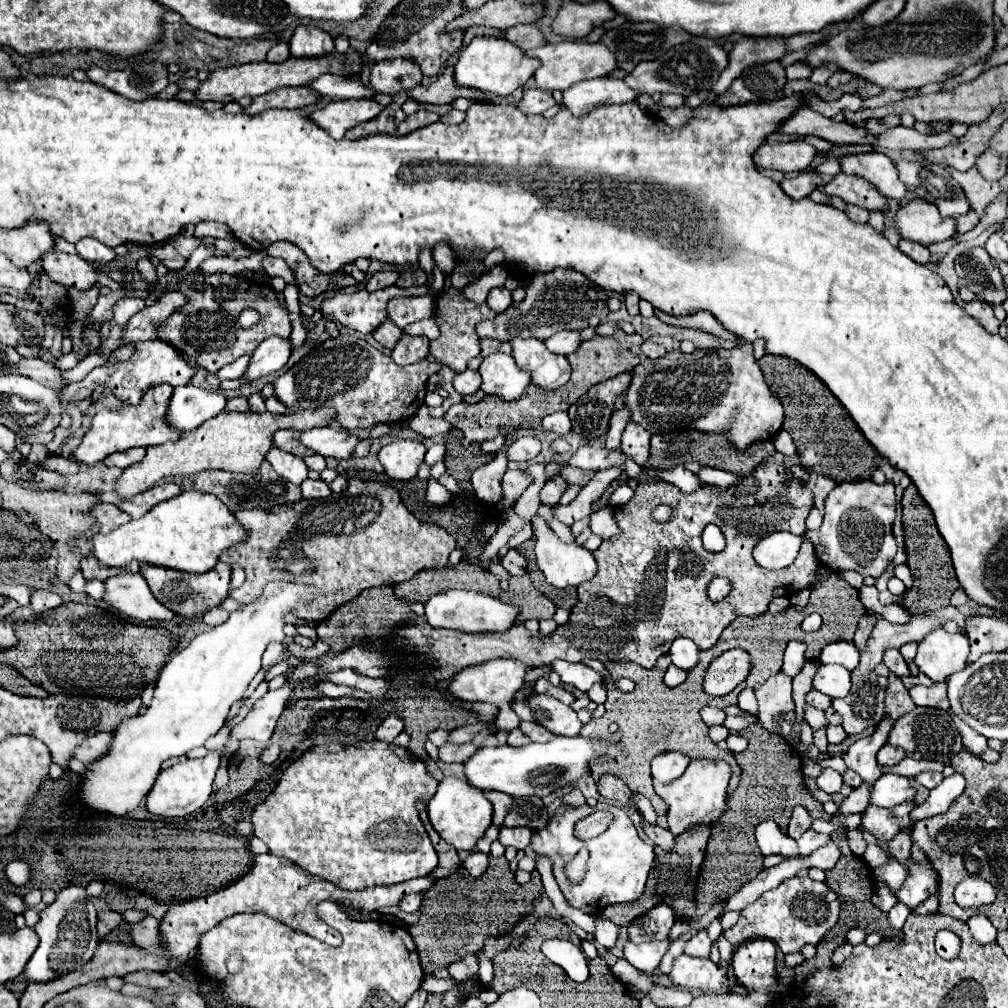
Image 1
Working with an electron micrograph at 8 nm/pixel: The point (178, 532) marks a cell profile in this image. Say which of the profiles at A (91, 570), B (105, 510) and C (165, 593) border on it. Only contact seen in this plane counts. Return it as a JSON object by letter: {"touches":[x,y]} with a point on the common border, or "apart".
{"A":{"touches":[111,565]},"B":{"touches":[114,528]},"C":{"touches":[178,569]}}

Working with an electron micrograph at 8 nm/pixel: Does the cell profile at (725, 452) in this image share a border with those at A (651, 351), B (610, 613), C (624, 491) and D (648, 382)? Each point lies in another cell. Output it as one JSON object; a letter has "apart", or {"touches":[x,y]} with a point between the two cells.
{"A":"apart","B":{"touches":[755,467]},"C":"apart","D":{"touches":[713,432]}}

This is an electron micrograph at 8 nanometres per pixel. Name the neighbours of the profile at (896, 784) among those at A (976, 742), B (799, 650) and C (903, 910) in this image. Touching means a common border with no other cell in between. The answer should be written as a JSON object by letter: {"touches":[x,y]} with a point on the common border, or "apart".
{"A":"apart","B":"apart","C":"apart"}

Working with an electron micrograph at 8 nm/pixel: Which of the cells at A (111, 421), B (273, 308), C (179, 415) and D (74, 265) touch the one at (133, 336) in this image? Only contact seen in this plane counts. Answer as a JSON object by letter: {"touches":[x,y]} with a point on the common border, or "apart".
{"A":"apart","B":{"touches":[174,312]},"C":"apart","D":"apart"}

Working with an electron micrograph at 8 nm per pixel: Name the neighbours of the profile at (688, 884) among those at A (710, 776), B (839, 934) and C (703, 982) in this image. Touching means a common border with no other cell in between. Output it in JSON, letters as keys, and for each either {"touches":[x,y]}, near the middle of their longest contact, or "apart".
{"A":{"touches":[694,824]},"B":"apart","C":"apart"}

